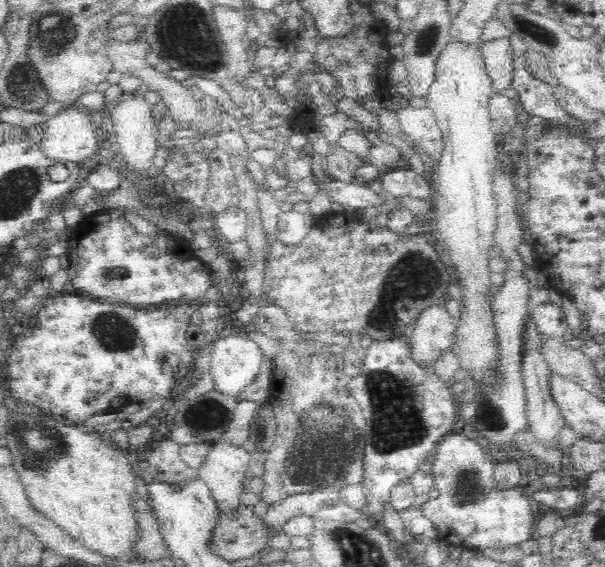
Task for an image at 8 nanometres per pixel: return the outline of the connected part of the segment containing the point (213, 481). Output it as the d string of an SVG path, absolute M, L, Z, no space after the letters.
M216 440L209 443L209 451L198 469L199 477L212 491L218 512L230 514L243 505L244 480L249 478L251 455L241 446Z

